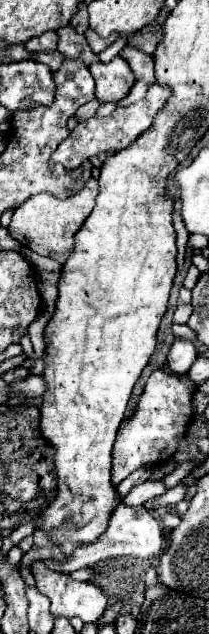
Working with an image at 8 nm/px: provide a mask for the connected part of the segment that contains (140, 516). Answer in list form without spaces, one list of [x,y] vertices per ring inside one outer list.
[[[119,503],[115,513],[113,513],[113,517],[111,517],[111,525],[103,533],[101,541],[97,541],[95,545],[87,545],[87,547],[77,549],[77,553],[73,553],[65,563],[55,563],[55,561],[45,561],[45,563],[49,565],[49,569],[71,573],[75,569],[89,567],[89,565],[97,563],[97,561],[111,559],[111,557],[121,557],[121,555],[133,555],[133,557],[139,557],[139,559],[153,559],[153,557],[159,555],[161,545],[163,545],[163,527],[149,513],[149,509],[143,507],[143,505],[127,507],[127,505]]]

